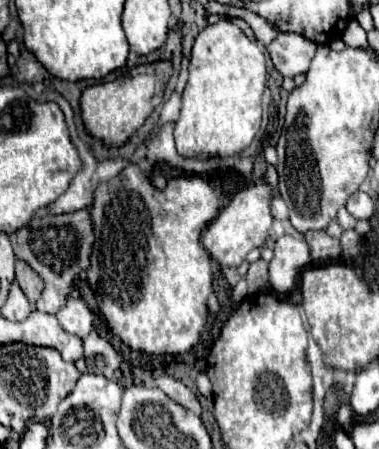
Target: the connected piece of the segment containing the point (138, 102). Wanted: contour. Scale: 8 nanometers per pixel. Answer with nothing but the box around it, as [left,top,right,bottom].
[81,60,171,146]

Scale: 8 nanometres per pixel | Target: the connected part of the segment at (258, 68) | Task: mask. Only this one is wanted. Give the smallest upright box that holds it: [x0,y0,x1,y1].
[175,20,267,160]

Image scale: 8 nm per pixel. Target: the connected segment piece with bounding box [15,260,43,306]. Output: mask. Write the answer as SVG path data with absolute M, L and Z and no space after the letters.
M17 260L15 278L17 278L23 294L27 296L27 300L35 306L37 300L41 298L41 292L43 292L43 280L39 280L39 274L31 272L31 268L27 268L27 264L23 264L21 260Z

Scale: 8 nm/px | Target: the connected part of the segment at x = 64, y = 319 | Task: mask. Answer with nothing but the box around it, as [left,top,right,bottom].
[57,298,97,338]

